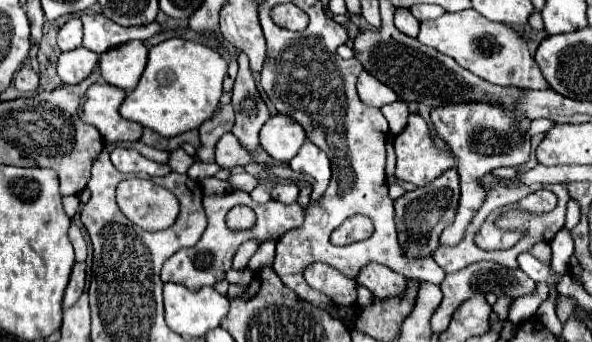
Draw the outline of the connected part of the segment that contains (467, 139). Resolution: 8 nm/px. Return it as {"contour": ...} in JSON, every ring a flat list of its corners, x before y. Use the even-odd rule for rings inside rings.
{"contour":[[468,102,462,106,440,106,434,108,432,124,440,140,444,140,458,160,458,176,460,176,460,206,456,212,456,220,448,226,442,236,442,246,456,246,462,238,466,228,470,226,474,214,482,206,482,176,490,174,500,167,522,166,530,158,530,136,528,136,528,122,514,122,510,114,502,114,498,106,486,106,484,102]]}

